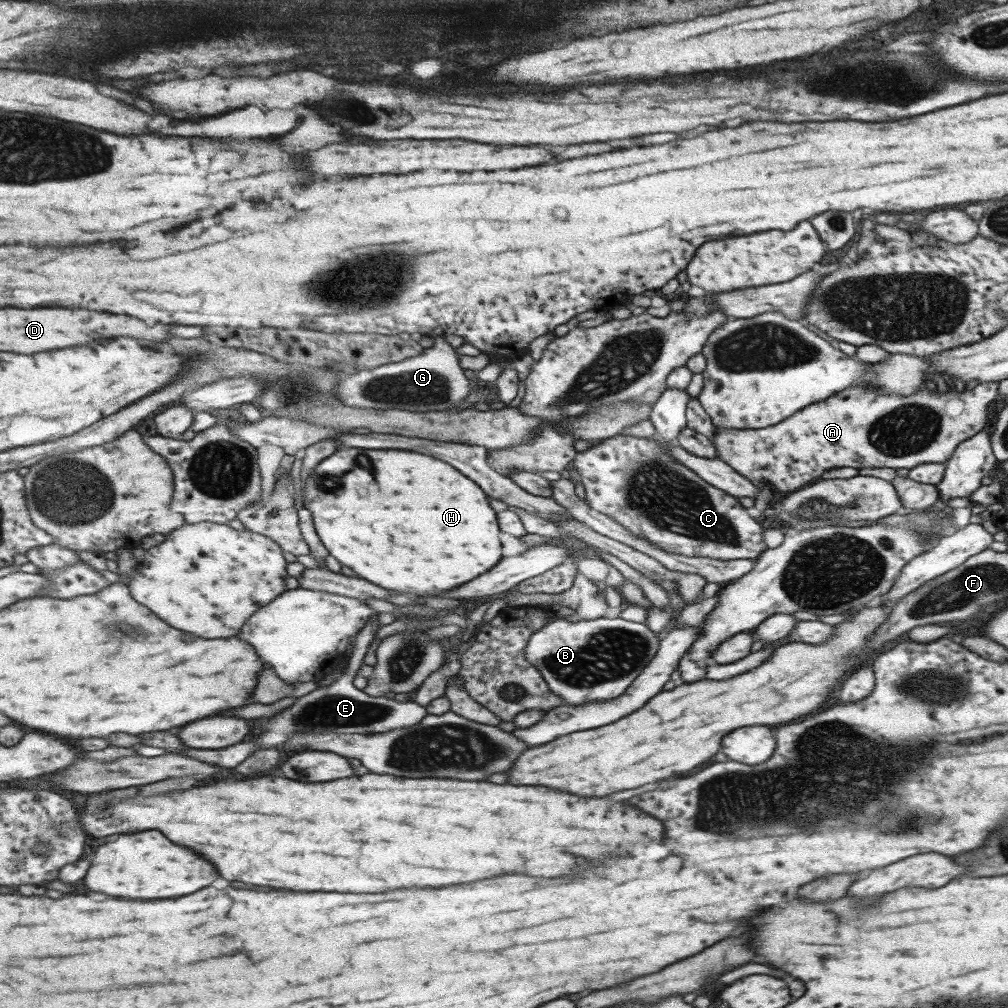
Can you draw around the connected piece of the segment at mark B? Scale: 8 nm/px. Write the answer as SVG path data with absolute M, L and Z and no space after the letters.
M553 617L527 639L524 652L525 661L533 665L549 690L568 705L577 706L594 700L611 700L625 692L625 688L645 668L657 652L659 638L646 625L629 622L622 618L596 618L595 620L568 621Z

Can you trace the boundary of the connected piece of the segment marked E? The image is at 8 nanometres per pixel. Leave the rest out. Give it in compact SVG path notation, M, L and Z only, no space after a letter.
M372 614L366 623L358 630L352 642L351 656L347 661L347 668L340 677L337 677L330 685L316 687L311 692L297 697L295 704L287 706L279 714L271 716L265 722L265 730L257 738L257 746L261 748L279 748L287 738L293 734L325 734L335 732L337 734L375 734L377 732L389 732L393 728L403 728L419 722L426 715L426 708L419 706L415 701L397 702L385 697L367 696L363 691L353 686L355 672L362 665L362 659L367 652L369 643L374 639L378 629L378 614Z

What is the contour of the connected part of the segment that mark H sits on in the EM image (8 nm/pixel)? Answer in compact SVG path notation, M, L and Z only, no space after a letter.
M340 448L329 457L320 460L312 472L307 475L308 479L304 480L304 489L302 490L302 498L304 498L304 507L311 513L311 521L316 535L319 537L321 544L325 546L325 550L343 566L351 568L359 578L367 580L373 572L373 584L387 588L387 590L395 590L395 592L409 592L409 594L439 594L443 590L449 590L453 586L459 586L483 572L487 572L489 568L493 568L497 564L497 560L501 558L501 546L499 546L499 531L497 530L497 522L495 522L495 512L489 508L487 498L489 498L482 490L471 482L469 478L465 478L461 472L453 470L451 466L433 460L429 456L423 454L415 454L415 452L403 452L403 450L367 450L365 448Z

